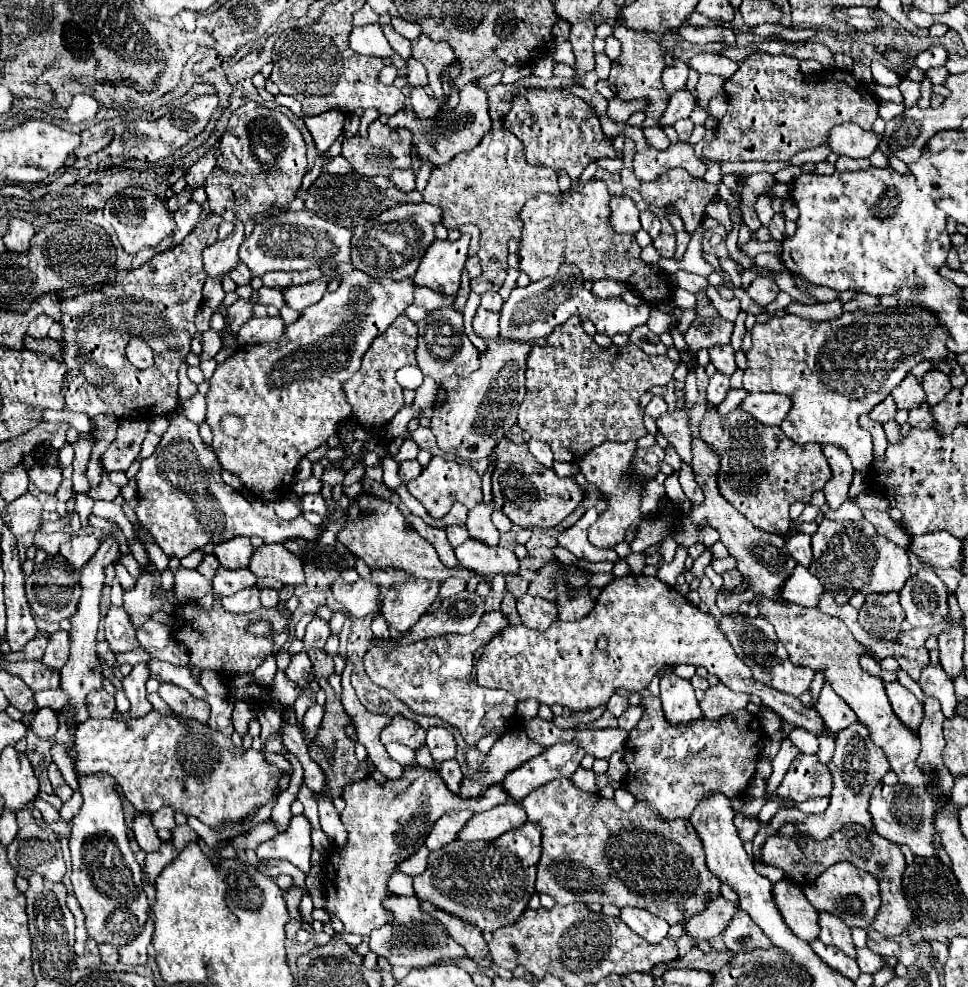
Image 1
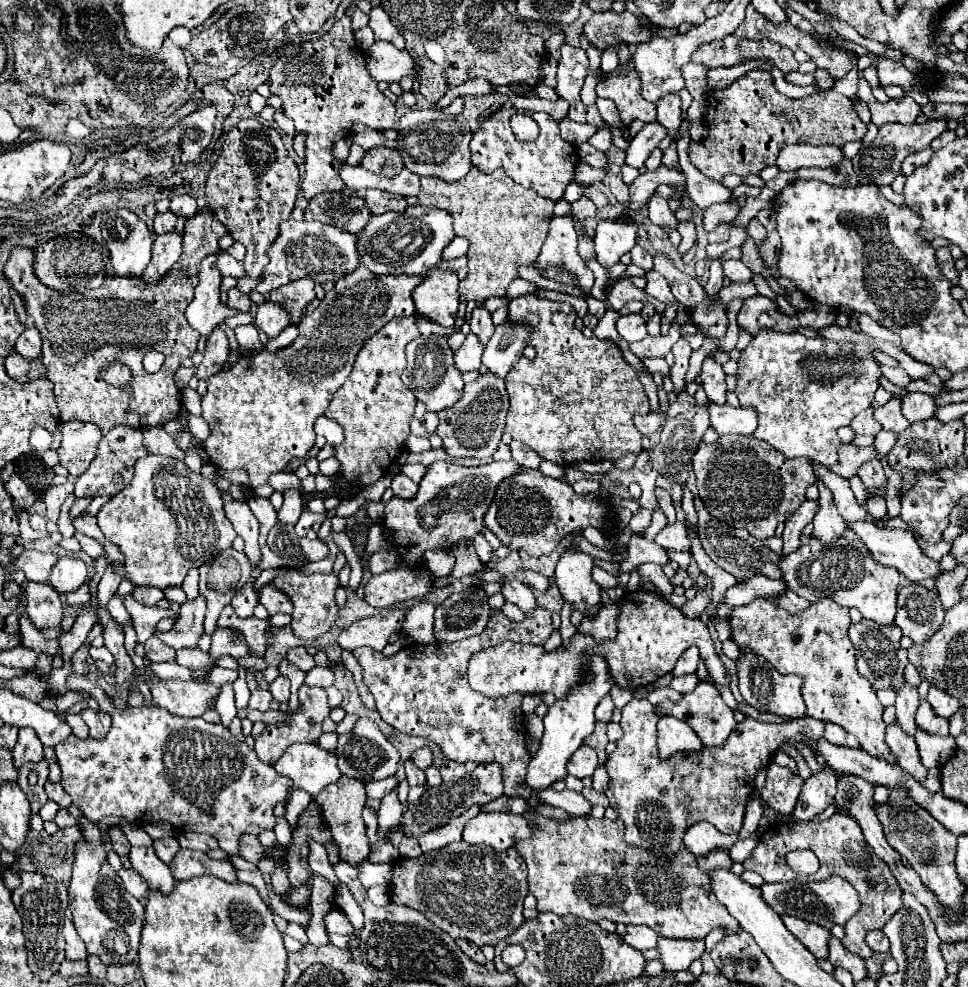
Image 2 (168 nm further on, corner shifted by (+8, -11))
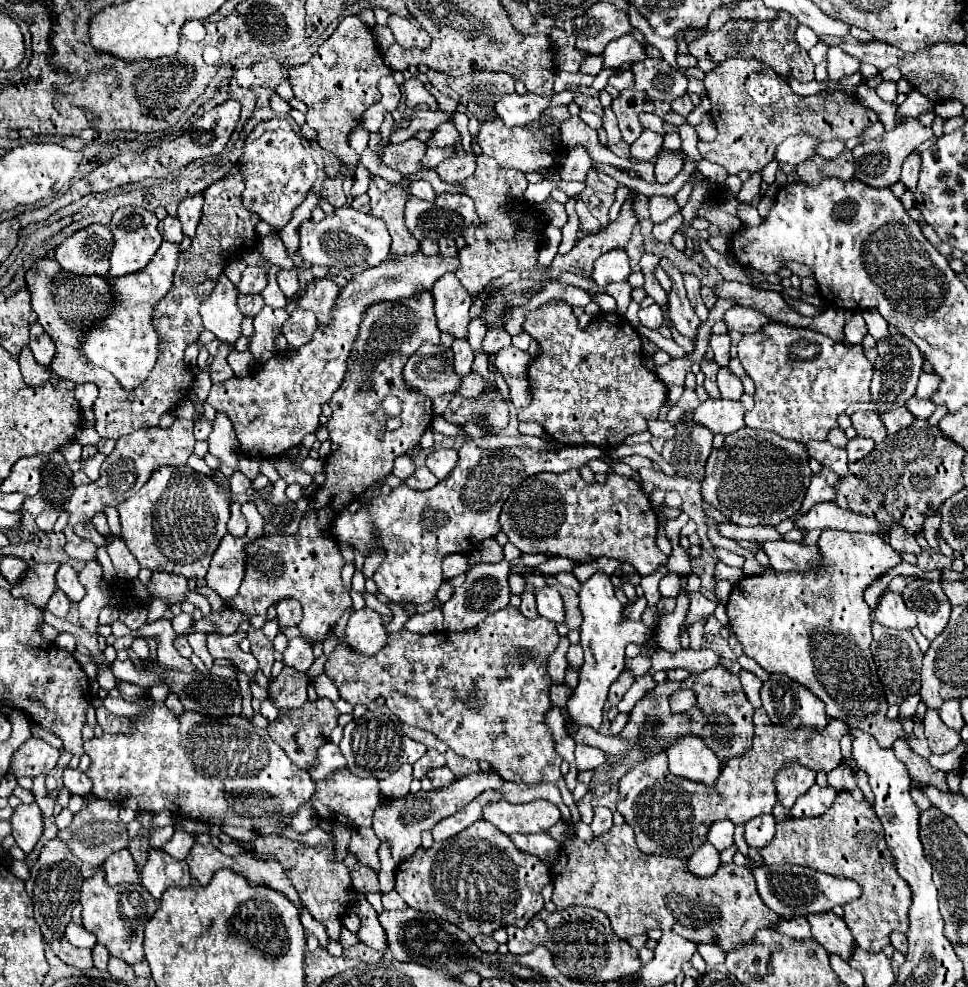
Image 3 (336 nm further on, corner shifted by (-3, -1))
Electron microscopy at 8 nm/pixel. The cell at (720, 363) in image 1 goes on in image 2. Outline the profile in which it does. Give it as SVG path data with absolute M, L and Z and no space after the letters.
M706 358L702 364L702 388L708 394L708 400L712 400L714 404L724 404L726 402L726 374L722 364L718 364L712 358Z

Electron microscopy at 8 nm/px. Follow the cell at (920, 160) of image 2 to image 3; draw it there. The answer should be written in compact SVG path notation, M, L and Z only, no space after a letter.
M911 154L903 162L903 172L901 172L901 182L905 184L907 190L915 190L915 186L917 186L917 174L919 174L919 156Z

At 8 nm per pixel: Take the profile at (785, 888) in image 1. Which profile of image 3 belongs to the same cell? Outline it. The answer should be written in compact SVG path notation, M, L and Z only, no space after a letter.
M833 912L827 914L811 914L807 916L811 924L811 934L813 938L829 952L837 954L843 960L849 960L849 956L855 950L855 938L843 918L835 916Z

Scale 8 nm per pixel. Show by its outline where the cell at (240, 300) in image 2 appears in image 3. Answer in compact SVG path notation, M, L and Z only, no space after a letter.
M255 294L255 296L239 296L237 306L239 306L241 314L255 318L259 314L259 310L265 306L265 302L263 302L263 298L259 294Z

